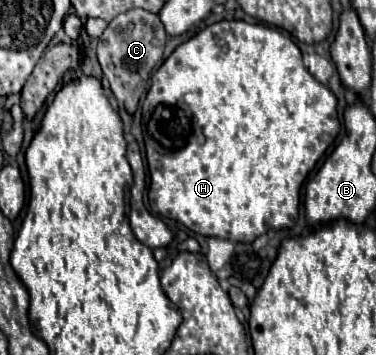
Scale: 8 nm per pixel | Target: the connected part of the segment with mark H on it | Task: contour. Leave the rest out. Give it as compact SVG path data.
M222 20L202 28L190 40L180 44L164 60L164 64L152 74L152 84L142 104L142 132L144 132L146 160L148 160L148 172L150 172L148 202L152 210L160 216L166 216L184 224L186 228L202 236L216 236L216 238L224 238L232 242L252 242L254 238L258 238L270 228L280 230L280 228L290 228L294 224L298 216L302 182L306 180L314 164L322 158L326 148L338 136L340 122L338 122L334 94L306 70L306 66L302 64L302 54L288 34L261 23Z

